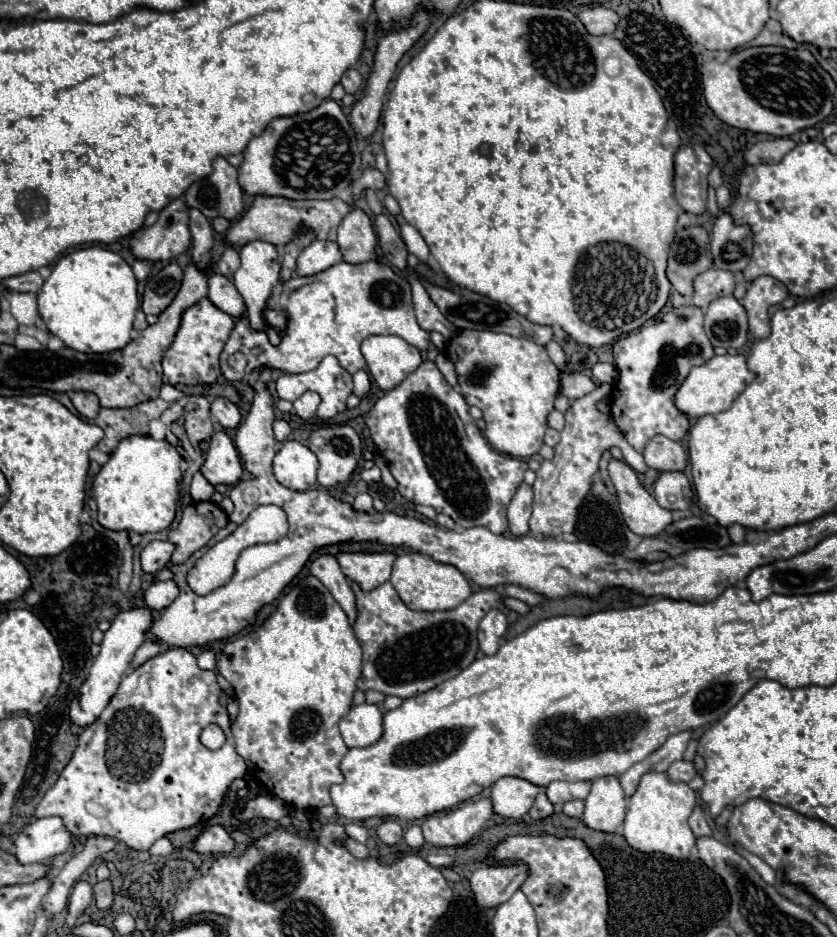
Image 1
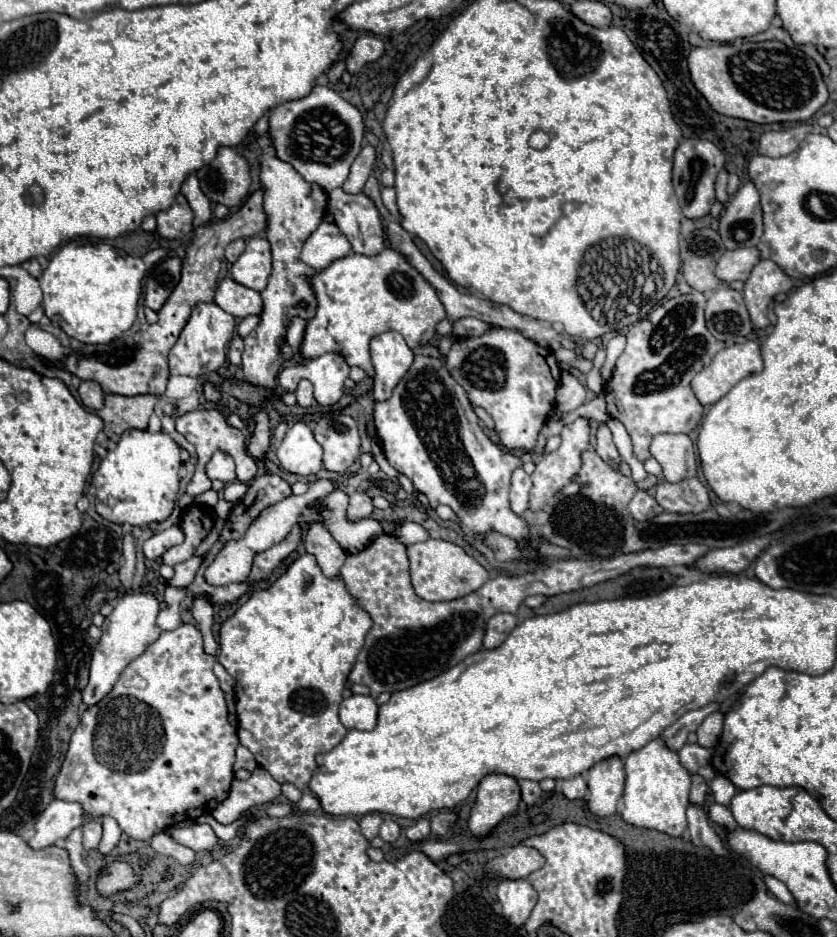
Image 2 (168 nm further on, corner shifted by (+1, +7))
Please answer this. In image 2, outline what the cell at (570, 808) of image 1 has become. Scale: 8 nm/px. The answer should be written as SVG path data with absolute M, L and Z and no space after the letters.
M577 775L573 779L565 779L561 783L561 793L571 801L585 799L587 797L587 783L585 783L585 779L581 775Z

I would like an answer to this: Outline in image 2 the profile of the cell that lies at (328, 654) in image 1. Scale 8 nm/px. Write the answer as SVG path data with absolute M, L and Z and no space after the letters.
M309 553L293 561L287 573L269 589L255 591L249 601L221 625L217 661L235 677L239 741L277 783L293 783L299 791L309 789L309 777L317 769L317 753L327 753L343 741L347 729L341 725L337 709L369 627L369 615L355 605L345 583L339 577L325 577Z

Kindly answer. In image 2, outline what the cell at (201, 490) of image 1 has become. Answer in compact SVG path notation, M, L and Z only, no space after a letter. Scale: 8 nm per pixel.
M207 409L191 411L191 413L187 413L187 415L183 415L183 417L177 419L177 431L179 431L181 435L185 435L185 439L187 439L189 443L193 443L195 449L197 449L197 469L195 469L193 479L191 479L189 485L187 485L187 493L189 493L191 497L197 497L197 495L201 495L203 491L211 489L211 481L209 481L209 477L205 475L205 465L207 465L207 461L211 459L211 455L213 455L215 451L219 451L219 449L221 449L221 451L227 451L235 461L243 461L243 483L247 483L247 481L251 481L251 479L255 477L255 473L257 473L257 463L255 463L255 459L253 459L251 455L247 455L247 451L245 451L245 435L243 435L239 429L229 427L229 425L225 423L225 415L221 415L219 411L215 411L215 409L211 409L211 411L207 411Z

